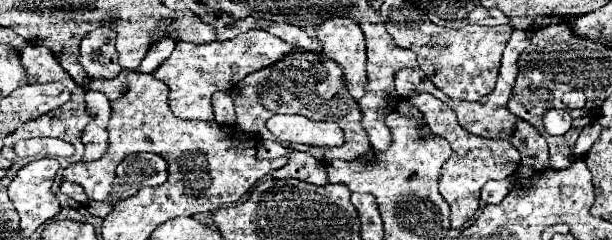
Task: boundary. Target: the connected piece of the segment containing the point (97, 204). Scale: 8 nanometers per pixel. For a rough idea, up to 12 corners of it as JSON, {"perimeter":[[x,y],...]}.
{"perimeter":[[89,201],[89,213],[105,219],[111,213],[109,203]]}

